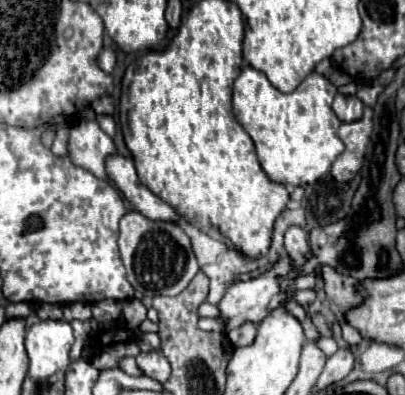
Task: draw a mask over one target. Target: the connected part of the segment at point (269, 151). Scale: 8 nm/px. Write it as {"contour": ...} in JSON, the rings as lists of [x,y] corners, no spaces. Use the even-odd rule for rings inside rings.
{"contour":[[[245,66],[239,74],[239,78],[233,84],[233,114],[237,118],[237,122],[249,132],[249,136],[255,142],[257,148],[257,156],[261,162],[261,168],[265,170],[265,174],[279,184],[285,186],[307,186],[317,182],[335,162],[335,158],[343,152],[343,142],[337,138],[337,128],[341,126],[339,118],[333,114],[331,104],[333,98],[337,94],[337,88],[321,74],[311,72],[291,94],[283,94],[279,92],[275,86],[271,86],[271,82],[267,80],[267,76],[251,66]]]}

